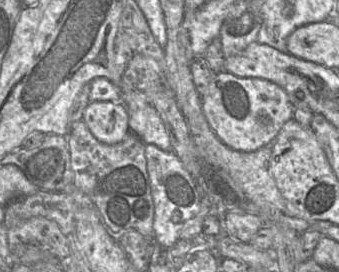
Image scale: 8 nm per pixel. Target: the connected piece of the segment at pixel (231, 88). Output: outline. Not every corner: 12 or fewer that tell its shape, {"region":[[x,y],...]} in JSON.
{"region":[[213,75],[202,107],[228,147],[252,152],[293,118],[267,79]]}

